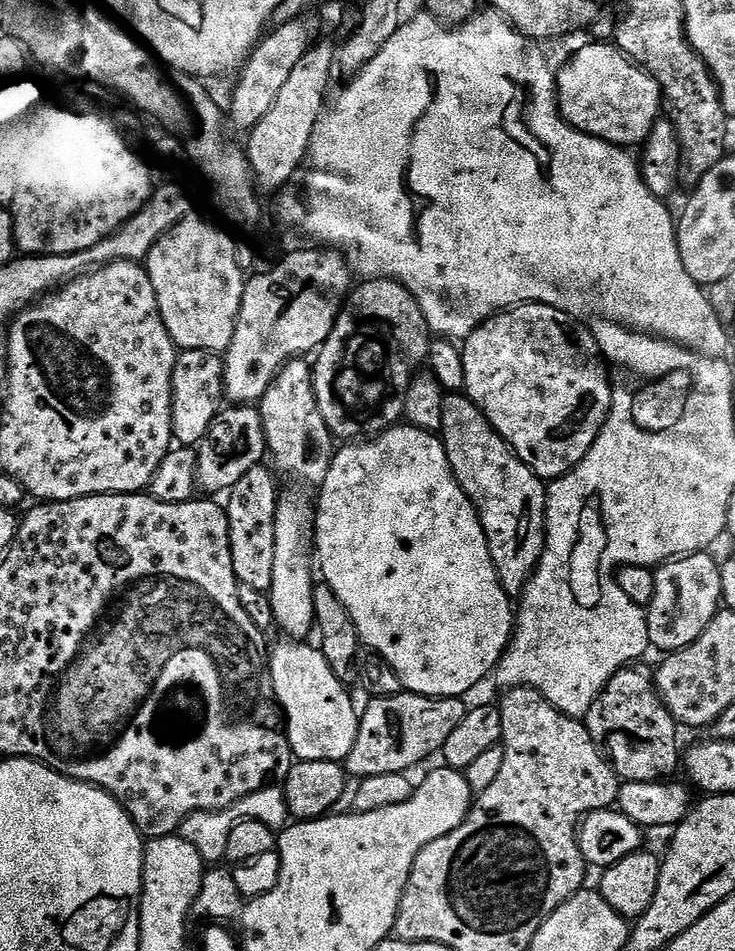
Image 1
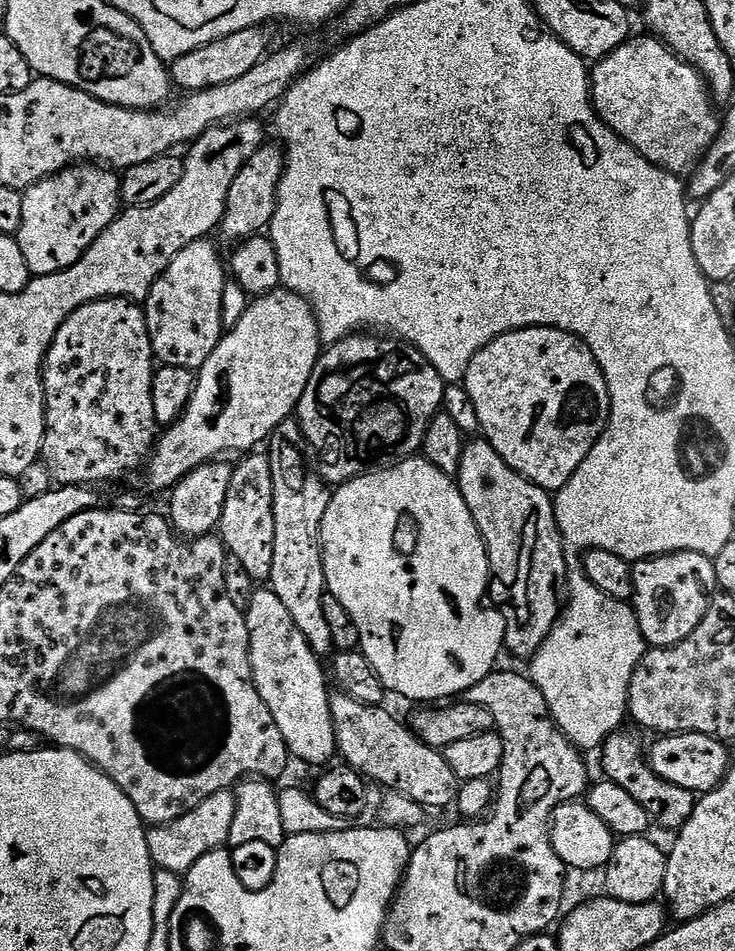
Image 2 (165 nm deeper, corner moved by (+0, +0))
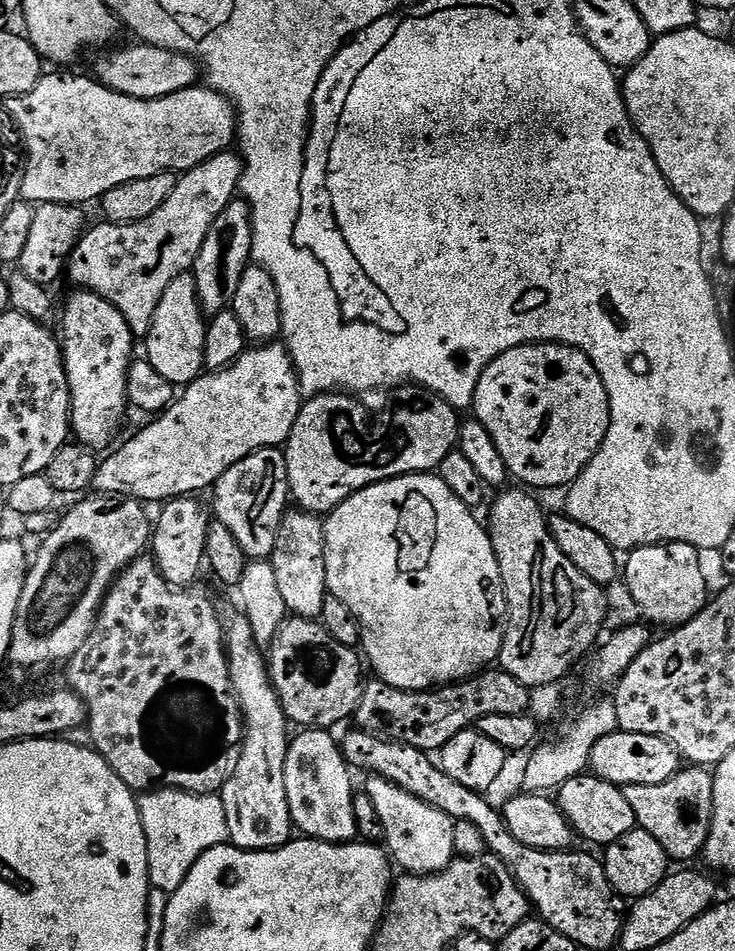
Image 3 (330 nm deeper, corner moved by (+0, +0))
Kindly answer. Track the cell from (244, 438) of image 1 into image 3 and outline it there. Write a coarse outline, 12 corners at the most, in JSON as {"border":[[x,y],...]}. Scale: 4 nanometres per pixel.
{"border":[[178,496],[155,517],[150,552],[166,582],[195,585],[210,508]]}

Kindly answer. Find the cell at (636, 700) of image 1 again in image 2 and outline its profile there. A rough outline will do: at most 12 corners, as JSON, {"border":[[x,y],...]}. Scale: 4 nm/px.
{"border":[[627,730],[604,741],[603,775],[649,821],[678,830],[697,793],[658,778]]}

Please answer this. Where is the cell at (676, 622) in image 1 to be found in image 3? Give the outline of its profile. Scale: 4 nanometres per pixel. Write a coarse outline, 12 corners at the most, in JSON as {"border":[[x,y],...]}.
{"border":[[651,544],[622,564],[649,625],[679,628],[710,591],[701,549]]}

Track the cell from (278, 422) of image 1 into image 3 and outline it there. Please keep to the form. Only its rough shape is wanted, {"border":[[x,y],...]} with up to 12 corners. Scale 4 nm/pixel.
{"border":[[285,511],[270,557],[289,613],[316,620],[329,595],[324,520]]}

